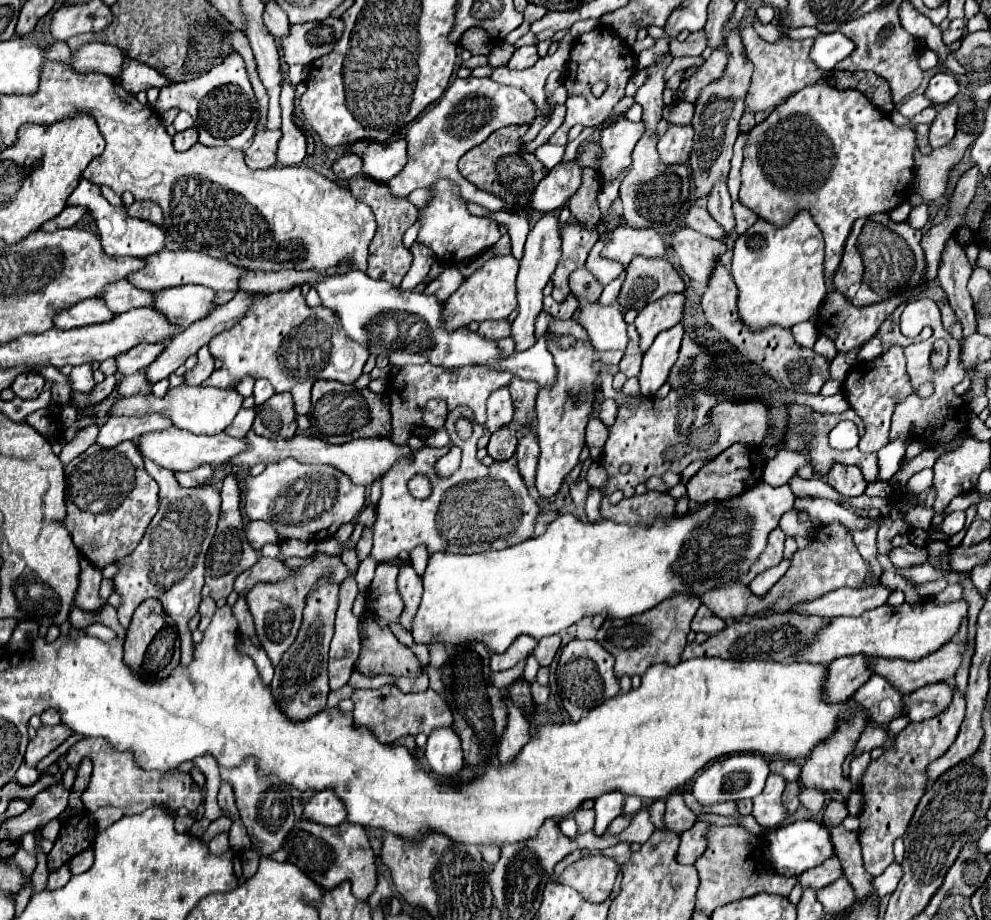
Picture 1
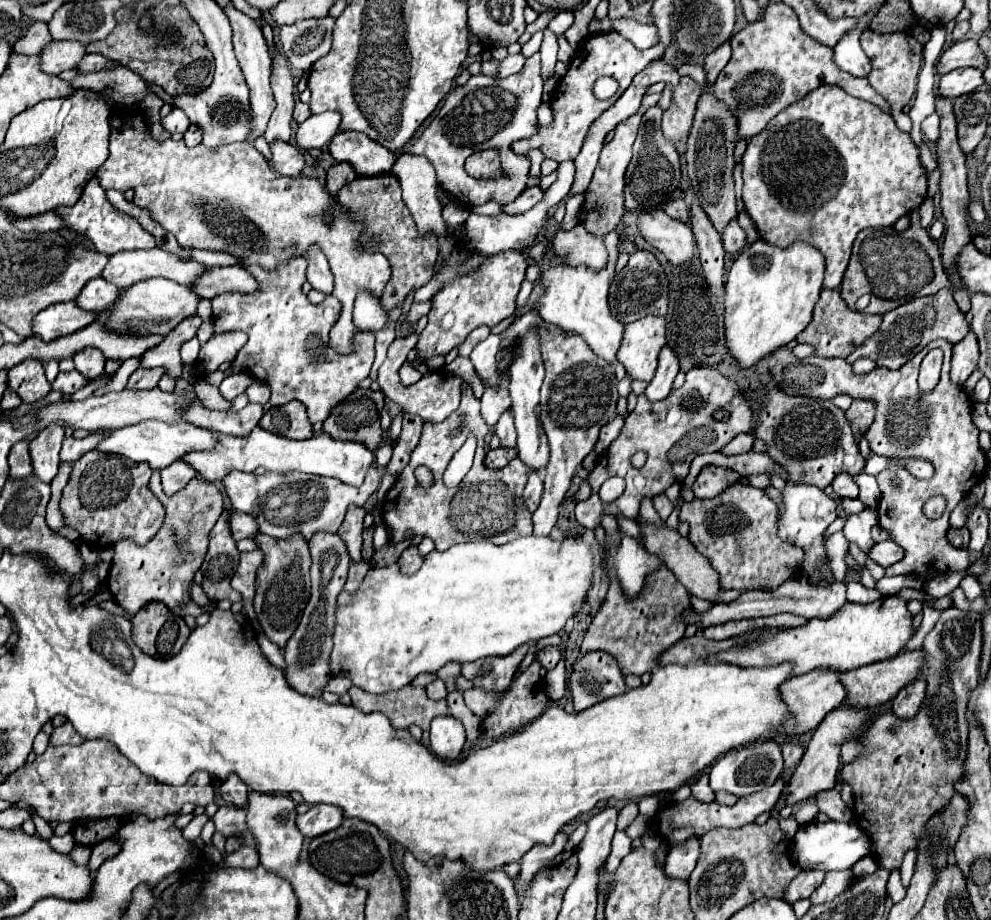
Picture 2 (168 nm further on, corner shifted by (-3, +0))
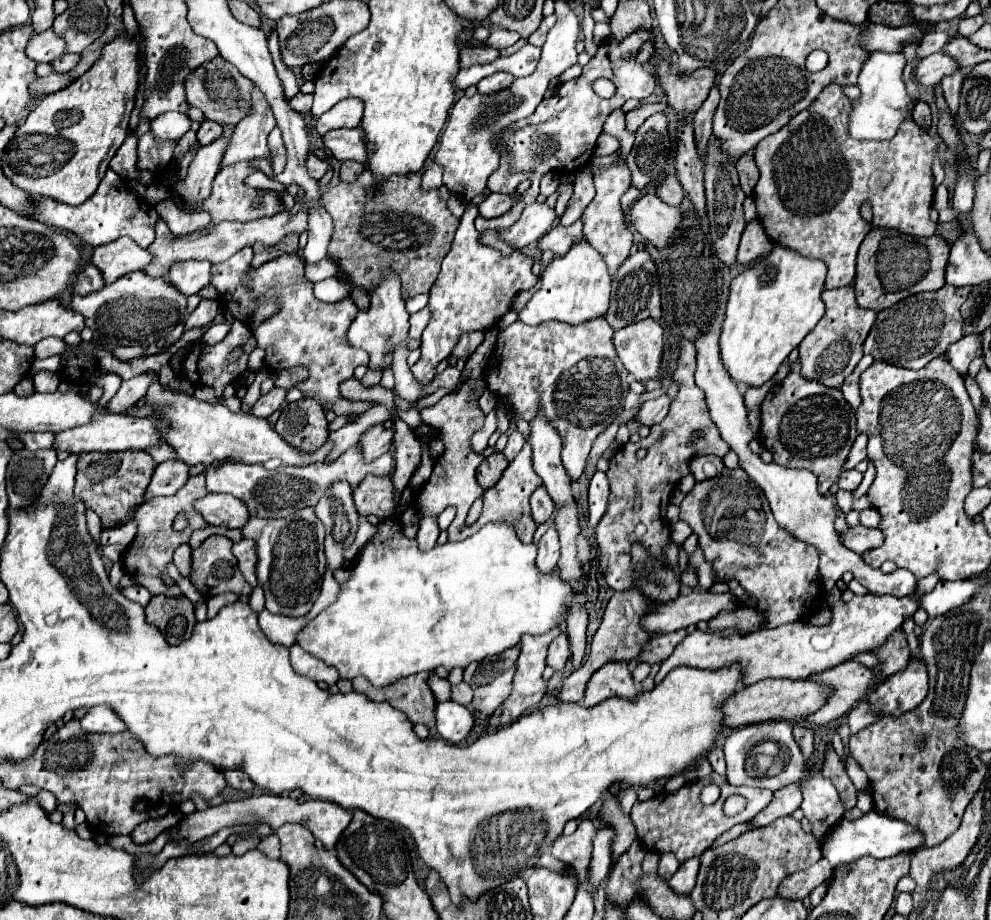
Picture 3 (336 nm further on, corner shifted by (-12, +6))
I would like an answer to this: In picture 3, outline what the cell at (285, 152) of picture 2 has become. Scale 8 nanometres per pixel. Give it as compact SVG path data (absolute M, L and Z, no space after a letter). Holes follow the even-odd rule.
M309 152L309 156L307 156L307 172L309 172L309 176L319 180L325 174L327 168L329 168L329 164L325 160L319 160L313 152Z

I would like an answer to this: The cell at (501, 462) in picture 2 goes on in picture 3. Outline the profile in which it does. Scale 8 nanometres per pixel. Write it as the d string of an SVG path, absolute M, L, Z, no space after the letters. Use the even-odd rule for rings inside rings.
M493 452L491 456L487 456L481 466L477 468L477 480L483 488L491 488L503 474L503 470L507 468L509 460L503 458L501 452Z

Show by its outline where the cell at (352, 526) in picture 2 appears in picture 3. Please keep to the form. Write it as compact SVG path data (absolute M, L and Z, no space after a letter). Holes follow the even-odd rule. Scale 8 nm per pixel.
M367 476L353 490L353 500L355 500L355 508L361 516L391 514L391 510L397 506L397 498L393 496L391 476L385 476L385 478Z

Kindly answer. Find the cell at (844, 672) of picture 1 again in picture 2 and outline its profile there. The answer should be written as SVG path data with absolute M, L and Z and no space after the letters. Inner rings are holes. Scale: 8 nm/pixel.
M812 670L804 676L794 676L786 682L782 682L782 686L778 688L780 690L780 698L784 700L784 704L788 706L788 722L780 726L780 730L788 736L796 736L796 734L804 734L808 730L814 730L822 718L838 708L842 704L842 700L846 698L846 690L844 686L838 682L840 674L838 672L832 672L832 670Z

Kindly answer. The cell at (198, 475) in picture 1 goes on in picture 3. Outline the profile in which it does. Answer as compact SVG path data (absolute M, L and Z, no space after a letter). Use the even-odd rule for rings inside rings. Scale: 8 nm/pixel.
M177 458L167 460L155 468L155 476L151 478L145 498L173 496L175 492L179 492L185 486L187 480L189 480L189 466Z

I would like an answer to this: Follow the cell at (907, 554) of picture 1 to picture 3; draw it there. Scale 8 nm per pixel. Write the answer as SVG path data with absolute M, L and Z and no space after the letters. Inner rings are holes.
M855 526L849 528L843 536L841 536L843 546L855 550L857 554L869 552L871 548L879 548L883 546L883 532L881 530L873 530L873 528L865 528L865 526Z

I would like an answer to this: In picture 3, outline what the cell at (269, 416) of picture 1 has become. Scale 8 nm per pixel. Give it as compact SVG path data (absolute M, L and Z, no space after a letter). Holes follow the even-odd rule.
M301 398L287 404L275 424L275 430L289 444L305 452L319 448L329 436L329 424L325 420L323 406L311 398Z

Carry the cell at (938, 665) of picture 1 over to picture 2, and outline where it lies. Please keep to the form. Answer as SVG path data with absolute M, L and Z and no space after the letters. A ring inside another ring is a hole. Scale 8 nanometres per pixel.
M914 650L914 652L900 652L898 656L894 656L890 660L872 662L872 664L860 666L856 670L842 672L840 682L846 688L846 698L842 704L852 706L852 708L868 708L868 706L874 708L878 704L890 702L902 690L902 686L906 686L908 682L912 682L914 678L920 676L922 662L924 662L924 654L920 654L920 650Z

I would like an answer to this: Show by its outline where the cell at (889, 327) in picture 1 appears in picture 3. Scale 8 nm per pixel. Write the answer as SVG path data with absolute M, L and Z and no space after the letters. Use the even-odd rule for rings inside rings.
M945 284L941 290L913 294L893 308L879 312L873 330L863 344L863 352L871 354L875 360L883 360L887 364L903 366L909 370L927 366L927 362L943 354L949 344L963 338L963 316L959 308L967 300L969 292L971 288L967 286L955 288Z

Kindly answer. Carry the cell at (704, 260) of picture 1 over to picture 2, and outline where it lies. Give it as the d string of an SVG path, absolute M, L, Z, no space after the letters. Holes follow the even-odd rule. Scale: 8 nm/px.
M664 210L642 212L638 216L638 230L648 244L660 250L676 266L688 264L696 256L690 224L670 218Z

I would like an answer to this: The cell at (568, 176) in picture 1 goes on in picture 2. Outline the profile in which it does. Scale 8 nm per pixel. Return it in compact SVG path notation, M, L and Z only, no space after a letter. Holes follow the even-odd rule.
M532 186L532 188L526 188L516 200L508 202L502 206L502 212L504 214L518 214L518 212L526 212L530 210L536 202L542 200L542 190L540 186Z

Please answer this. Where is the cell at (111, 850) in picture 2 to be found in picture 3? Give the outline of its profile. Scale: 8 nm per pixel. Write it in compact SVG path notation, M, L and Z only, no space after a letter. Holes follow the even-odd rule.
M173 810L169 812L167 816L159 818L159 820L145 820L141 822L133 832L131 832L131 838L135 844L147 844L147 842L153 842L163 830L175 826L179 820L183 818L183 814L179 810Z

